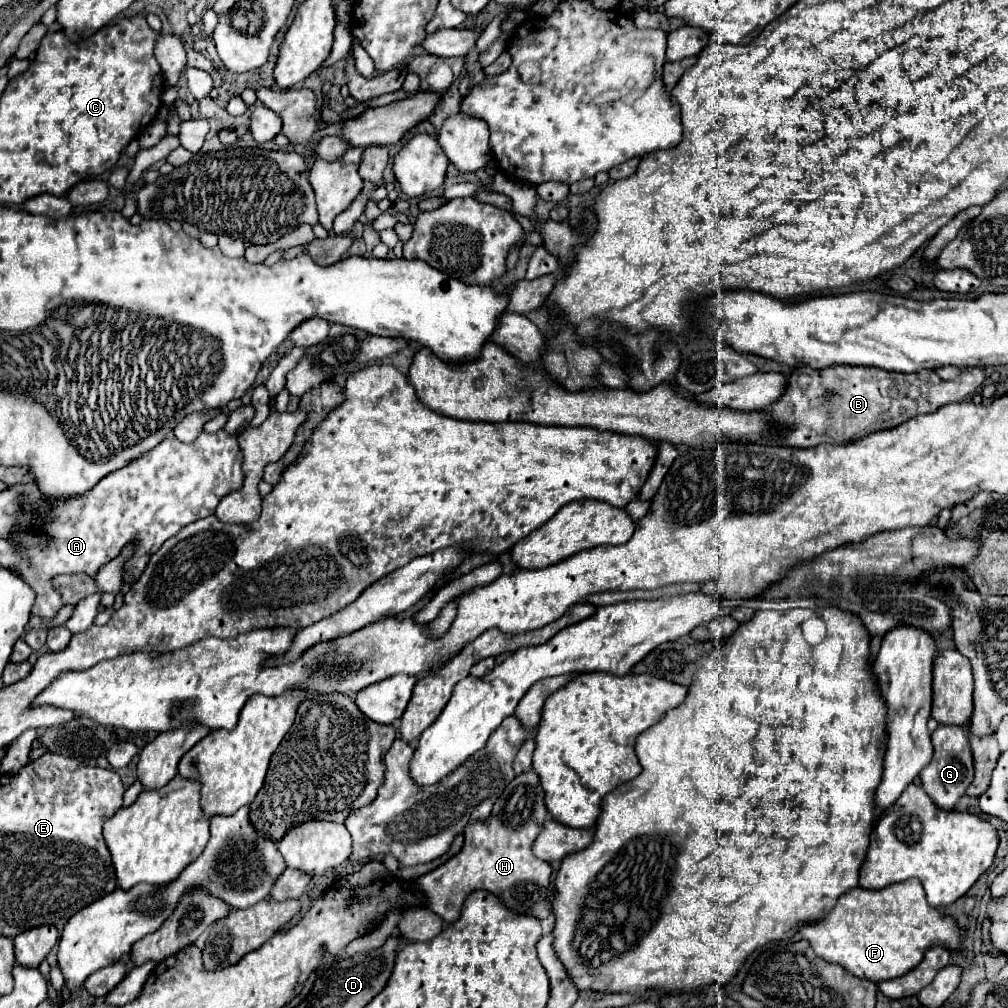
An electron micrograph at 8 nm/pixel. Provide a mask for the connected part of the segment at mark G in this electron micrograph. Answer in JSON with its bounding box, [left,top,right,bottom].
[921,725,973,811]

